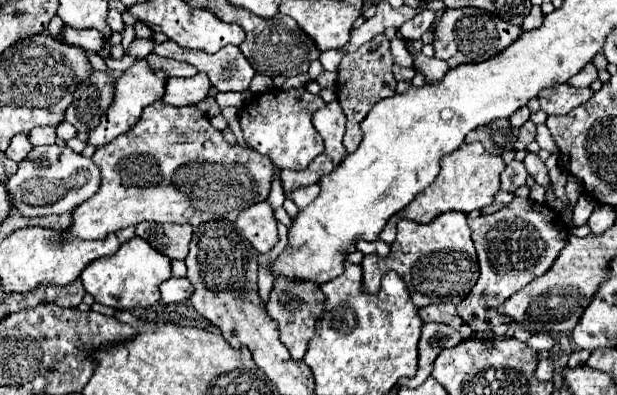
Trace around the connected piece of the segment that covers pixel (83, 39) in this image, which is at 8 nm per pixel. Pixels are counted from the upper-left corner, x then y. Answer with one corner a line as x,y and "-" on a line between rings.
64,26
62,36
56,36
56,38
62,38
66,44
74,44
92,52
98,52
106,42
98,30
76,30
70,26

